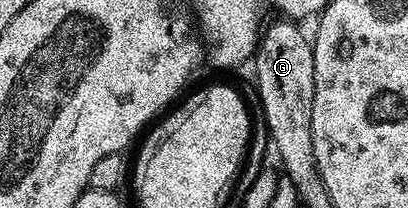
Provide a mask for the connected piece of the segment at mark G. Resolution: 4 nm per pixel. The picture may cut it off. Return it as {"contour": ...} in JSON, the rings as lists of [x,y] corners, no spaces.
{"contour":[[[282,21],[275,23],[268,30],[264,30],[259,46],[253,61],[257,71],[257,85],[259,87],[259,105],[265,109],[268,134],[271,138],[272,146],[277,149],[281,159],[280,164],[284,172],[288,175],[295,173],[309,173],[307,169],[311,167],[313,157],[312,143],[312,103],[315,96],[315,59],[314,48],[310,40],[296,28],[294,22]]]}

